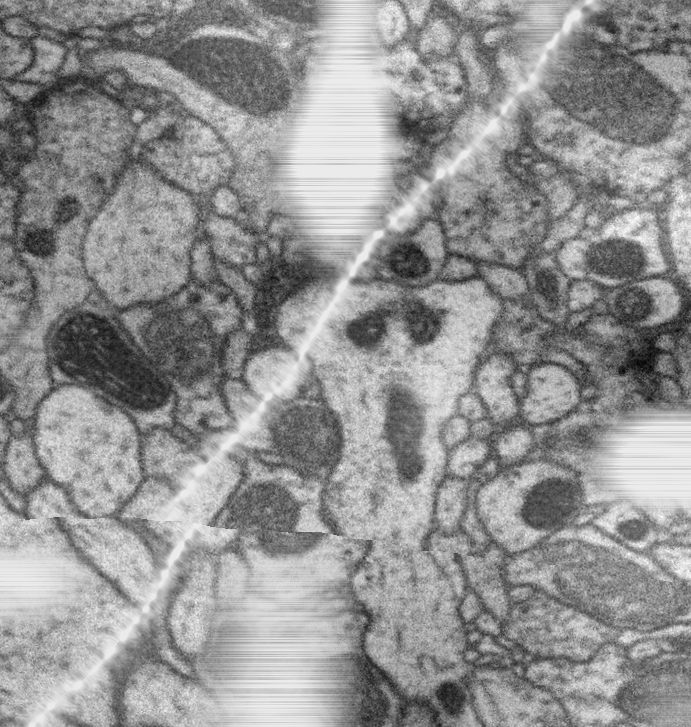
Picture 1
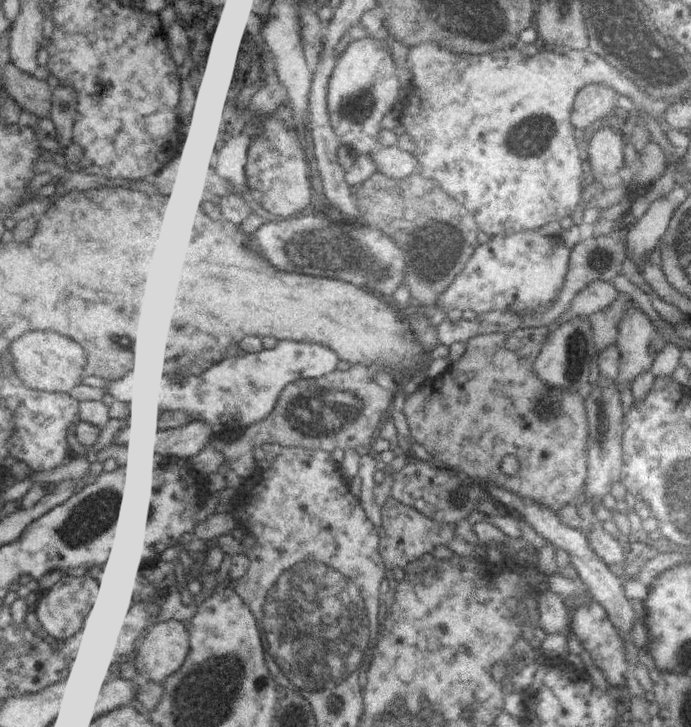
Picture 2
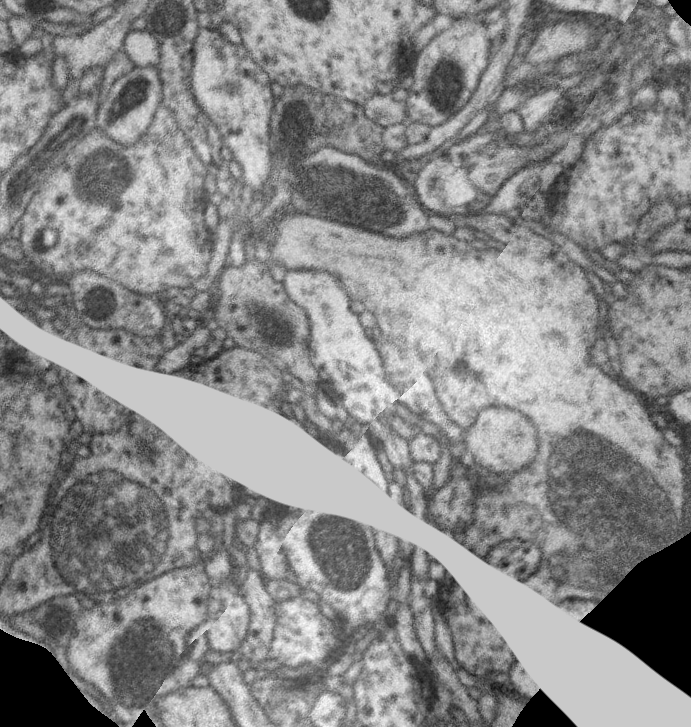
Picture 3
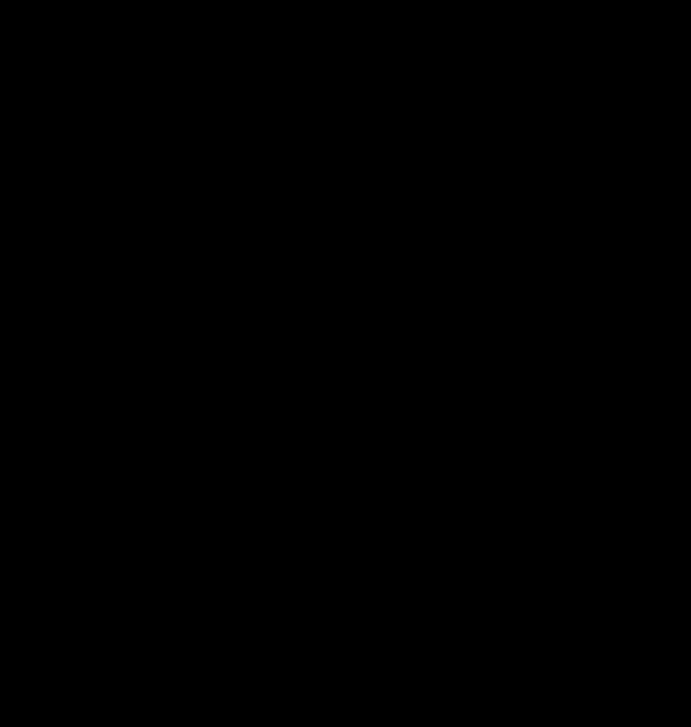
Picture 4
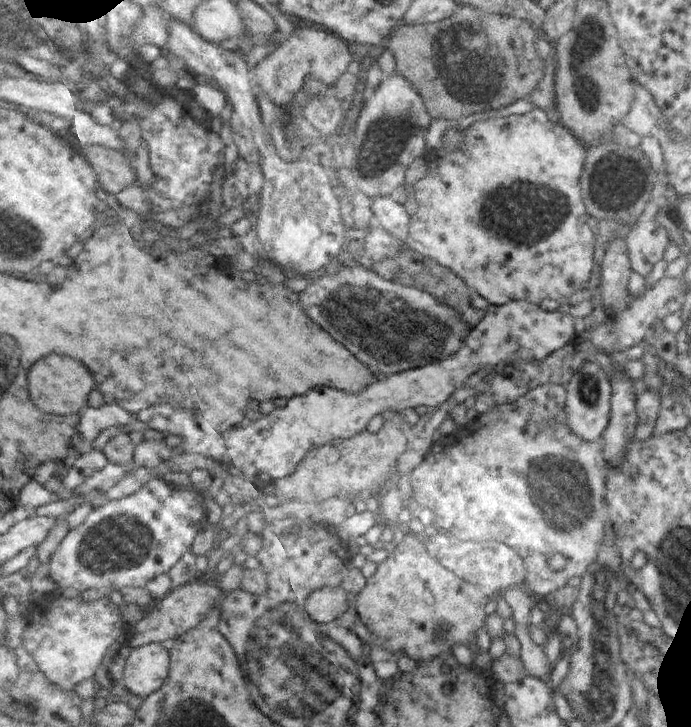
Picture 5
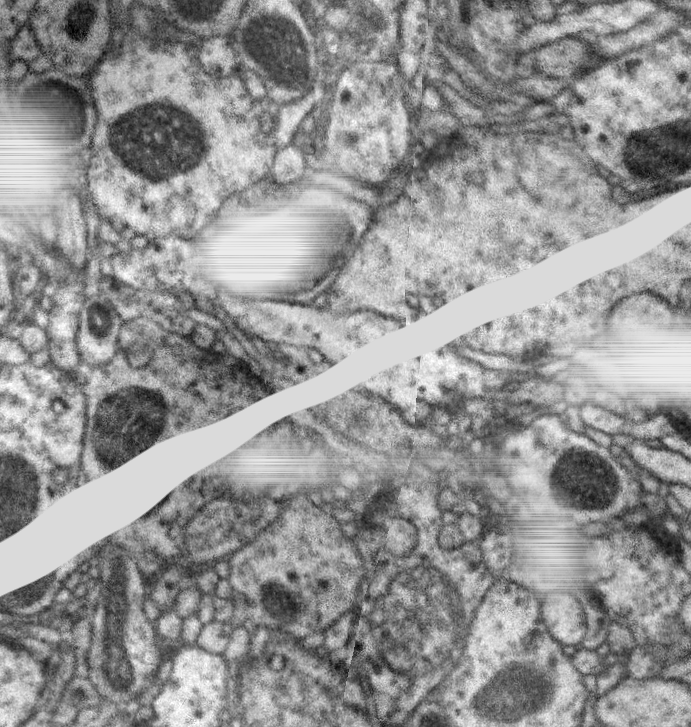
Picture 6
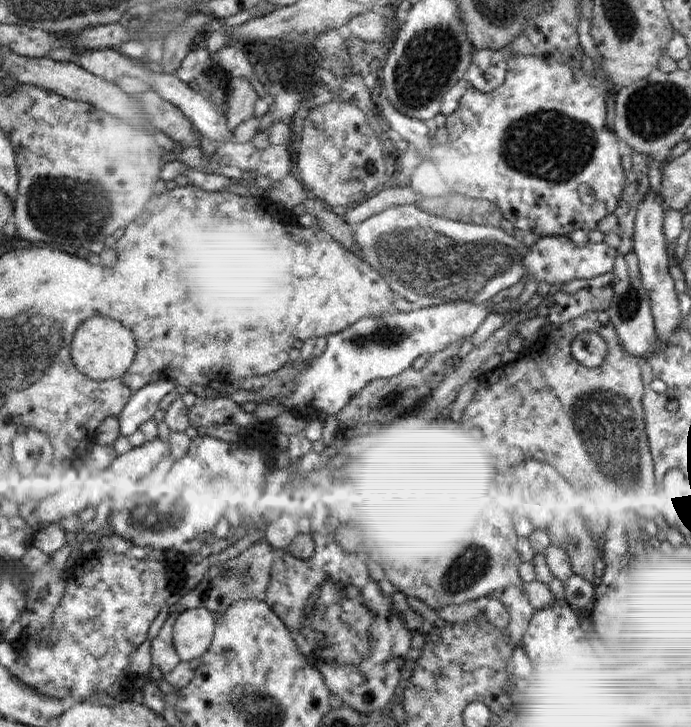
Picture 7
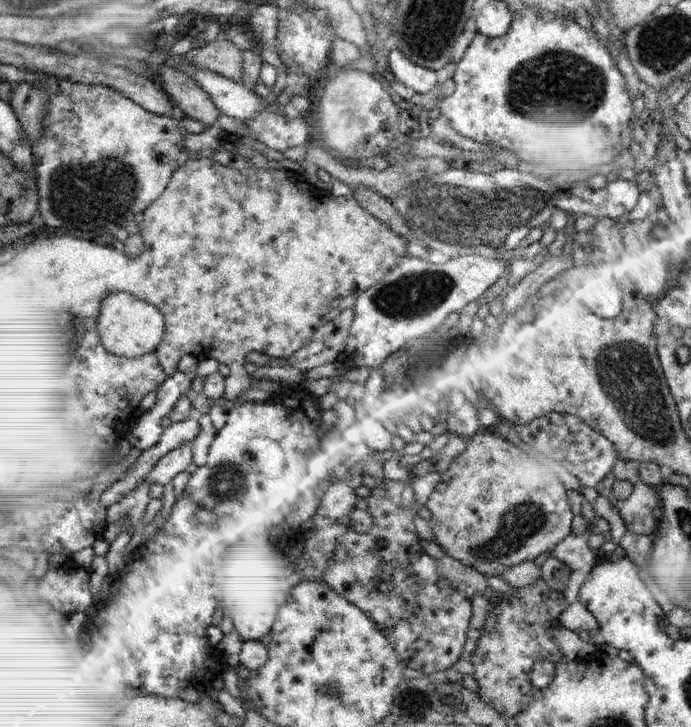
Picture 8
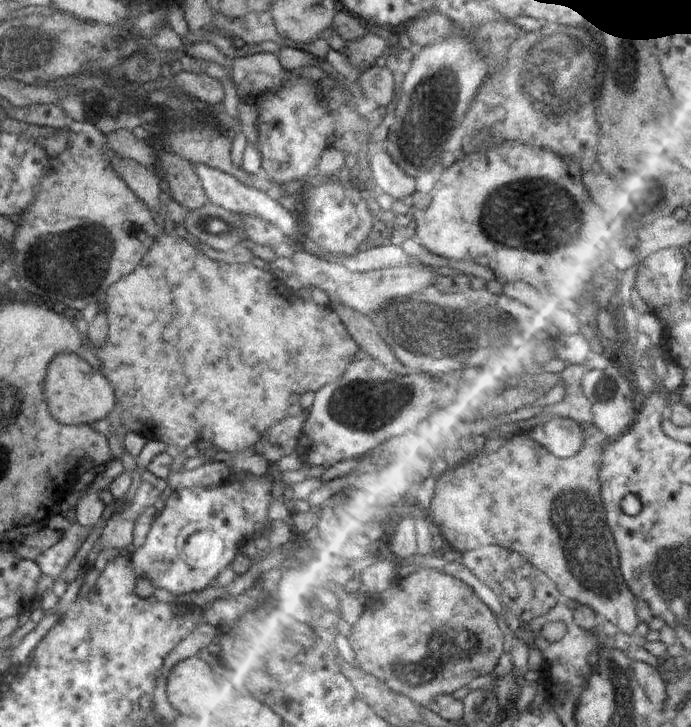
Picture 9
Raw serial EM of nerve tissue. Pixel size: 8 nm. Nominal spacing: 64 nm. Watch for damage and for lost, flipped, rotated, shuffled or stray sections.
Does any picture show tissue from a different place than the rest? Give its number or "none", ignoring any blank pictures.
1

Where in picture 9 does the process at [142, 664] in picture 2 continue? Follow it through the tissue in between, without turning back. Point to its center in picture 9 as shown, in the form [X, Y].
[192, 683]

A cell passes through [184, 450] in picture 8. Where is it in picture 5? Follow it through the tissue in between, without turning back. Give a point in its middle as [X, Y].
[28, 532]

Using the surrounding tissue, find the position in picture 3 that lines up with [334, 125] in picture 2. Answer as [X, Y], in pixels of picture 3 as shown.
[442, 119]

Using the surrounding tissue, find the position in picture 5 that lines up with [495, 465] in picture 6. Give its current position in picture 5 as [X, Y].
[207, 517]

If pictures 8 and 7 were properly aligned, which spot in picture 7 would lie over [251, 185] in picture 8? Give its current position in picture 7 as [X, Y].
[231, 215]

